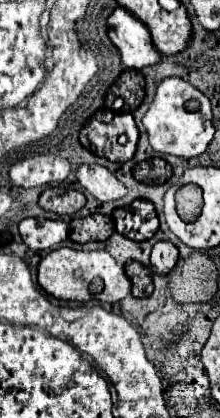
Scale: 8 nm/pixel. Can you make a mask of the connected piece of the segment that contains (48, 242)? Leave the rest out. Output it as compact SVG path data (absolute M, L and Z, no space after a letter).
M26 218L20 222L20 236L30 250L48 250L68 238L68 224L48 218Z

